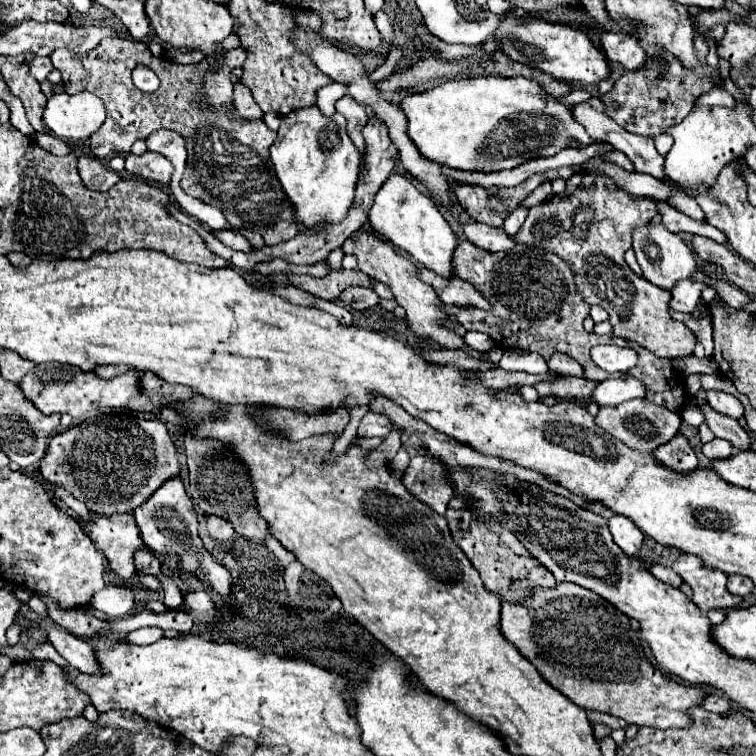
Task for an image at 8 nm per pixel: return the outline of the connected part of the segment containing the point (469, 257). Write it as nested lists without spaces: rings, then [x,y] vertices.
[[[460,240],[456,248],[456,276],[476,284],[476,290],[480,290],[492,306],[490,312],[446,306],[448,314],[454,314],[466,330],[488,334],[494,340],[494,346],[502,350],[536,352],[546,360],[554,352],[568,354],[584,366],[584,378],[588,380],[600,382],[612,376],[598,368],[590,358],[590,350],[600,344],[600,336],[584,330],[582,320],[588,316],[590,306],[576,292],[572,272],[556,254],[524,244],[492,254],[468,240]]]

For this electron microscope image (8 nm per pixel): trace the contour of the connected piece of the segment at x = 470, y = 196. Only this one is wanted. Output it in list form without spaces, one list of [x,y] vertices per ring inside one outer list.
[[[558,168],[544,174],[536,174],[528,178],[528,182],[522,182],[520,186],[514,186],[514,188],[494,186],[492,190],[484,190],[480,186],[454,186],[454,194],[470,218],[494,228],[502,228],[504,220],[544,180],[570,178],[570,174],[572,174],[572,168]]]

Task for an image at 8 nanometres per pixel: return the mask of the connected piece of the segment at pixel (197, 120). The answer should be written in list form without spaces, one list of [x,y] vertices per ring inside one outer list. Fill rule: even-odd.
[[[104,38],[84,56],[56,50],[50,60],[60,70],[68,94],[86,90],[102,98],[106,106],[106,122],[90,138],[90,150],[96,158],[104,160],[114,152],[128,154],[138,138],[148,138],[154,130],[176,130],[188,142],[188,162],[180,182],[186,194],[218,206],[232,226],[262,234],[266,246],[286,242],[300,232],[294,222],[292,204],[280,190],[268,152],[276,140],[276,132],[268,130],[262,120],[238,122],[232,116],[234,86],[230,74],[246,60],[242,44],[220,54],[218,64],[214,64],[216,56],[208,56],[198,64],[178,64],[168,56],[152,56],[144,42],[124,38]],[[136,66],[150,66],[156,72],[160,78],[156,92],[142,92],[134,86],[132,70]]]

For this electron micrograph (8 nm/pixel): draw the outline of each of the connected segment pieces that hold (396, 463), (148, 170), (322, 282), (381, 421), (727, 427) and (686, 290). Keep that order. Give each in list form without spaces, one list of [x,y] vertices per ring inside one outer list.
[[[400,448],[398,454],[394,456],[394,460],[392,460],[390,466],[392,466],[392,472],[400,478],[400,476],[404,474],[404,470],[408,468],[408,464],[410,464],[410,456],[408,456],[408,452],[406,452],[404,448]]]
[[[144,152],[142,156],[128,154],[126,172],[134,174],[138,178],[144,178],[144,180],[168,184],[170,176],[172,176],[172,164],[168,162],[168,158],[164,158],[162,154],[156,154],[156,152]]]
[[[342,268],[338,272],[330,272],[324,278],[308,278],[308,276],[290,274],[290,280],[294,286],[300,286],[302,290],[316,294],[318,298],[324,298],[324,300],[336,300],[340,296],[340,292],[350,288],[350,286],[370,288],[370,276],[366,276],[358,268],[356,270]]]
[[[368,412],[362,418],[360,426],[358,426],[358,436],[360,438],[374,438],[374,436],[386,438],[392,432],[392,428],[394,428],[394,424],[392,424],[392,420],[388,416],[376,414],[376,412]]]
[[[708,404],[702,406],[702,412],[706,416],[706,424],[716,434],[716,438],[728,440],[736,450],[752,450],[750,434],[732,418],[724,418],[722,414],[716,414]]]
[[[678,282],[676,290],[672,290],[670,308],[674,312],[688,312],[688,314],[694,312],[704,286],[706,286],[704,282]]]

